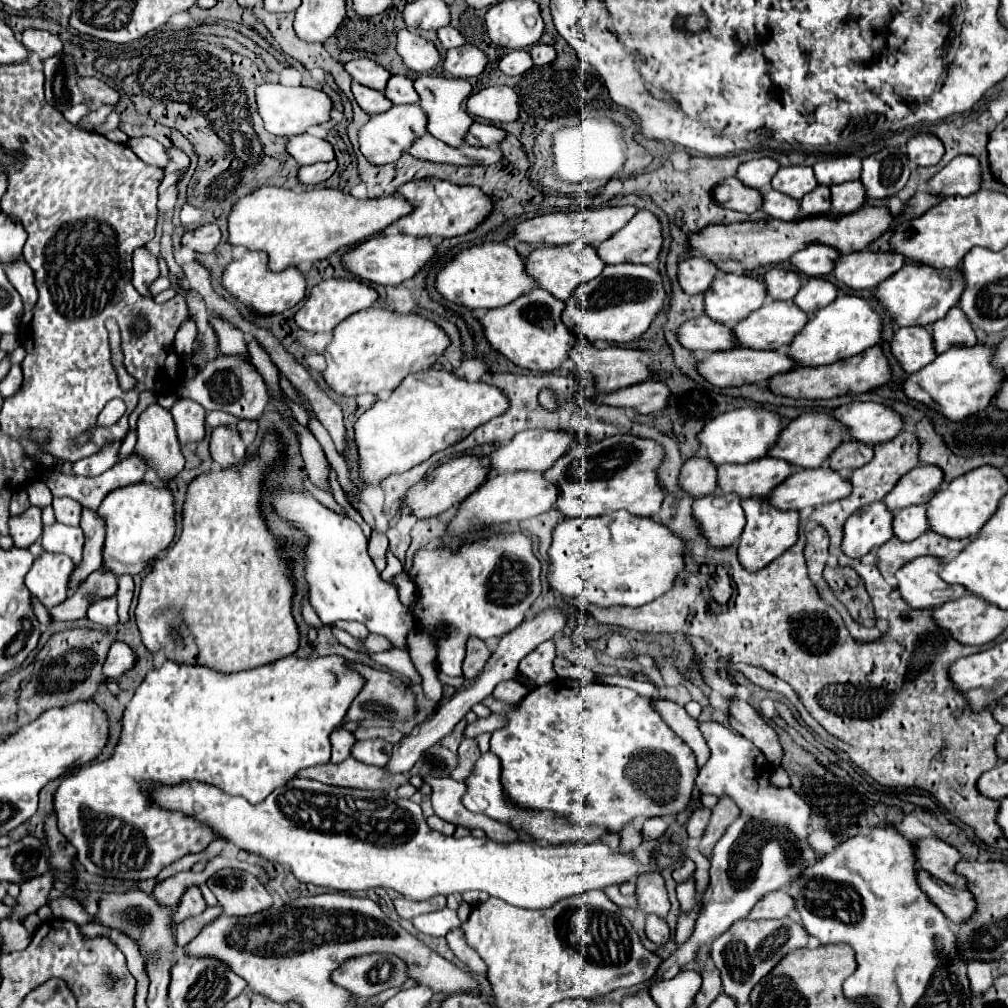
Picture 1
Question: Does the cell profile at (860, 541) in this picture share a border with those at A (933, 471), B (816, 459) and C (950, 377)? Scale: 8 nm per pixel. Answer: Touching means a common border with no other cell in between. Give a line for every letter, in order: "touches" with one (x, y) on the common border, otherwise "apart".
A: touches (887, 506)
B: apart
C: apart

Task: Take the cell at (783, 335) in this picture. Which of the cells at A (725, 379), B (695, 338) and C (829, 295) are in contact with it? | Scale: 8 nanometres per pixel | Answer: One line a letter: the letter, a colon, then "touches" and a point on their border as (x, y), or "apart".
A: touches (759, 348)
B: touches (733, 336)
C: touches (800, 308)

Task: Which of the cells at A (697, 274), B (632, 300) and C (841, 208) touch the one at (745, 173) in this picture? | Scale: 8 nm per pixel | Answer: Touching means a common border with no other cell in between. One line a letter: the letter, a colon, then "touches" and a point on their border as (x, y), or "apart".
A: apart
B: apart
C: apart

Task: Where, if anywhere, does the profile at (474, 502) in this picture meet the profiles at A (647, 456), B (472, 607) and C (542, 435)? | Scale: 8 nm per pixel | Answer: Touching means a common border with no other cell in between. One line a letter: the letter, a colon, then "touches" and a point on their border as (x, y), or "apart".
A: touches (555, 485)
B: touches (450, 547)
C: touches (517, 471)

